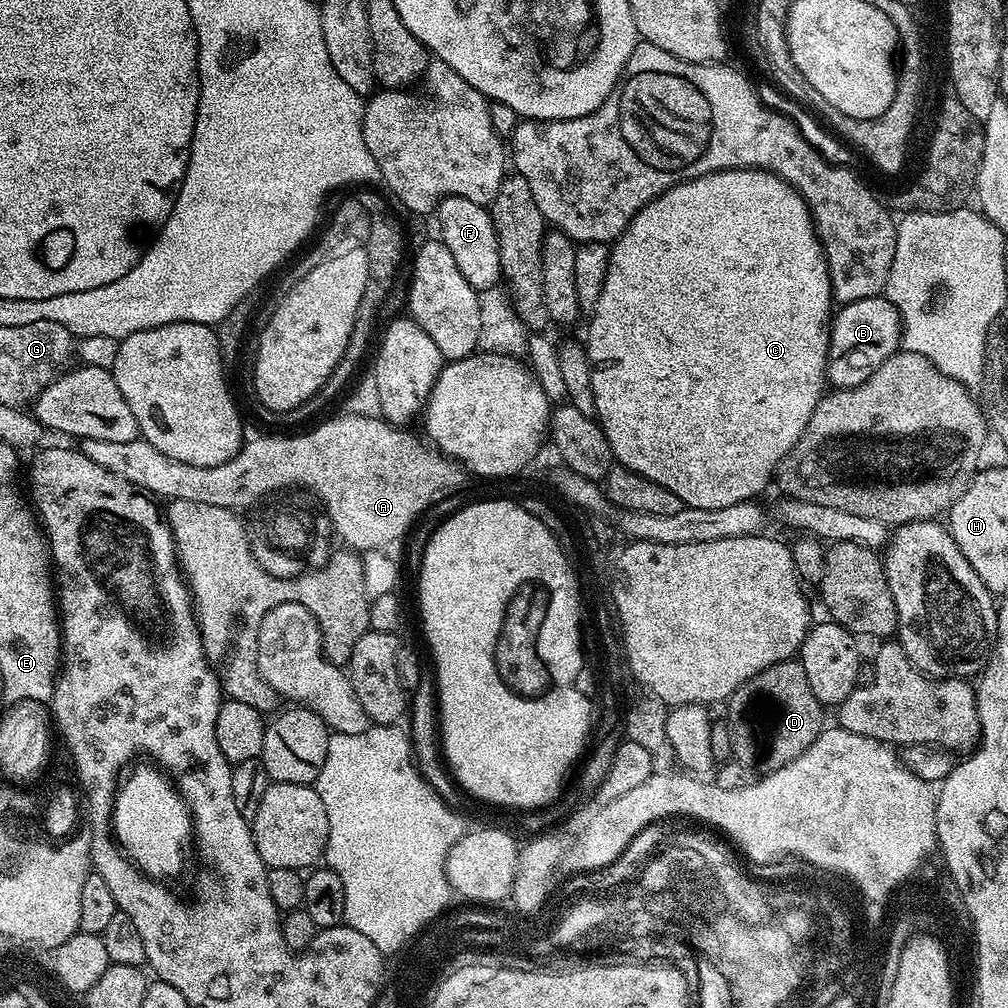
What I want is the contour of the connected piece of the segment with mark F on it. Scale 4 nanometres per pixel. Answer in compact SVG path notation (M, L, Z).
M447 196L438 203L436 213L442 222L440 241L450 250L466 282L477 292L497 287L502 278L500 251L489 209L483 204L471 202L468 198Z

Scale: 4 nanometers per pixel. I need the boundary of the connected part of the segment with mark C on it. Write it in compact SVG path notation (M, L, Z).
M723 168L720 172L708 172L705 176L699 176L693 180L683 180L681 184L673 184L661 196L650 201L645 208L638 210L638 214L626 226L624 233L611 245L608 254L606 280L602 282L602 294L590 313L592 321L588 324L586 347L588 350L588 364L592 368L594 406L596 407L595 419L610 442L615 463L634 470L662 486L666 486L666 490L674 490L674 494L678 494L678 498L682 498L682 502L690 508L714 510L715 508L734 506L743 500L756 498L756 495L767 484L771 485L773 483L777 468L783 462L785 454L794 446L794 442L798 442L802 430L806 430L806 422L810 422L810 414L814 414L816 404L825 391L826 369L828 367L828 333L833 315L832 280L828 277L828 263L824 257L824 247L820 244L819 236L816 235L816 226L812 222L812 214L808 210L808 204L791 184L787 184L780 176L775 176L773 172L762 168Z

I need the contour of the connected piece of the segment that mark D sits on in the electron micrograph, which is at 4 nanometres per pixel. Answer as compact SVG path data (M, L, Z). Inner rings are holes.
M796 658L783 660L754 674L754 678L732 693L730 704L740 708L741 716L737 724L731 725L732 755L740 758L753 752L756 755L754 768L760 774L776 772L782 766L794 762L794 758L798 758L819 738L826 724L825 705L814 698L814 690L810 690L810 682L806 682L806 670L802 670ZM756 728L760 728L760 744L751 748L756 740Z

